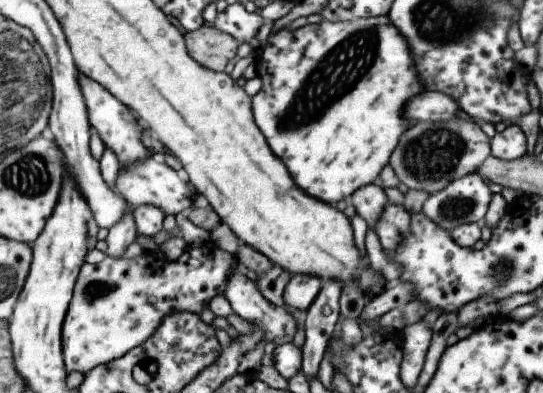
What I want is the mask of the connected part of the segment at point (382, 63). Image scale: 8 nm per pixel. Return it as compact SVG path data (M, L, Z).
M388 16L338 22L323 20L319 24L309 24L303 28L298 28L298 30L284 28L284 30L280 30L280 32L271 34L268 37L268 42L262 48L262 52L257 55L254 66L256 67L257 77L262 80L261 90L258 94L251 97L252 114L254 114L256 124L264 132L272 152L276 156L280 156L284 160L284 164L288 166L294 182L304 192L308 192L310 196L316 196L316 198L320 198L320 200L324 200L330 205L336 205L343 199L347 200L358 188L376 182L381 171L389 164L390 156L396 149L396 146L398 146L400 136L407 132L408 127L411 126L408 124L408 120L404 120L404 106L406 106L406 102L412 96L425 92L424 86L422 86L422 82L418 78L418 72L416 72L416 62L412 58L412 52L410 52L410 48L406 44L404 36L396 30L396 26L391 24Z

